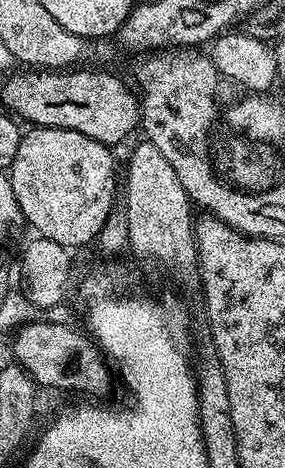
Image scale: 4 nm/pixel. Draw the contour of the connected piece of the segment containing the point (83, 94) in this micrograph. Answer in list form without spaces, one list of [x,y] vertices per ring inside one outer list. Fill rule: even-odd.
[[[90,67],[90,77],[86,83],[76,83],[76,87],[70,91],[66,89],[66,95],[70,93],[72,99],[60,99],[60,101],[46,101],[44,99],[44,115],[46,115],[46,127],[50,129],[73,129],[98,143],[109,147],[116,144],[134,130],[140,123],[140,102],[137,94],[132,93],[112,73],[102,73]]]

